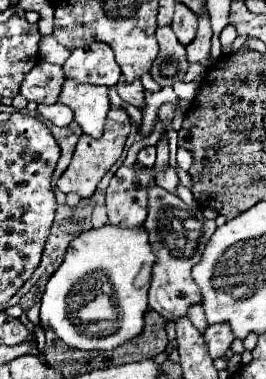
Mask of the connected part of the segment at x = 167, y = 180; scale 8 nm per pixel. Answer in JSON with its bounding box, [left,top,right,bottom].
[157,166,179,192]

